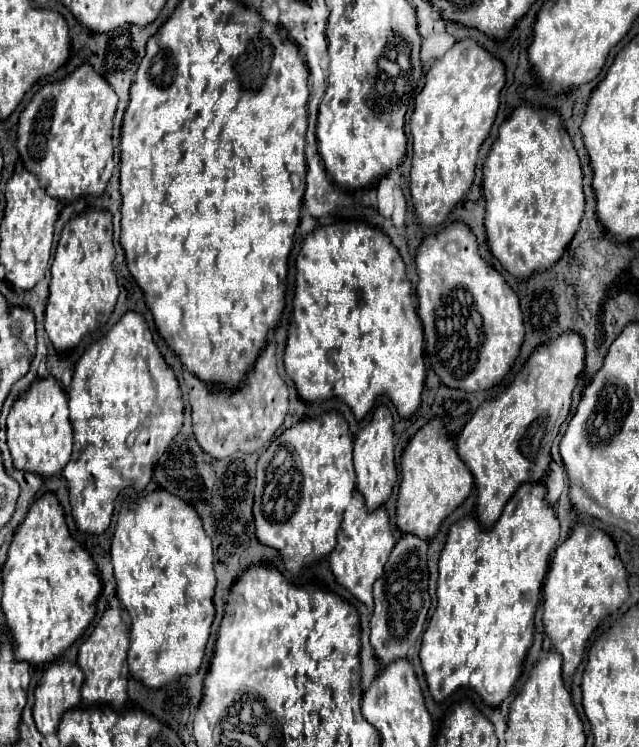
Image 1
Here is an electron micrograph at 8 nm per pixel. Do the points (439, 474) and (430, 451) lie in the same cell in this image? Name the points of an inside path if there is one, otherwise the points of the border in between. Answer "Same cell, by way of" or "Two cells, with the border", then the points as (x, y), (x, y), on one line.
Same cell, by way of (433, 458)

